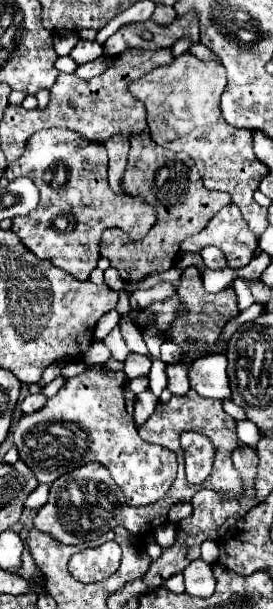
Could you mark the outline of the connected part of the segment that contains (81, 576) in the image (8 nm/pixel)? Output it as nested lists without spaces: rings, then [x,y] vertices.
[[[103,543],[73,555],[68,570],[81,583],[97,583],[111,577],[119,569],[119,561],[121,547],[117,543]]]

